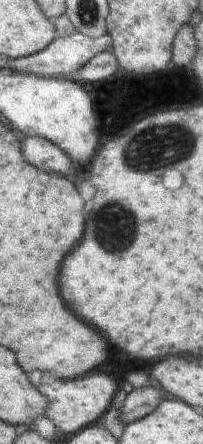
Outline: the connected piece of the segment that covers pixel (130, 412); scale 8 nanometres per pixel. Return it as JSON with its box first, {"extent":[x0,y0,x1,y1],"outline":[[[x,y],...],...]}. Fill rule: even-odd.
{"extent":[118,385,164,426],"outline":[[[152,385],[148,388],[128,389],[124,404],[119,409],[118,419],[124,426],[132,424],[156,410],[164,401],[163,398],[162,389],[153,388]]]}

